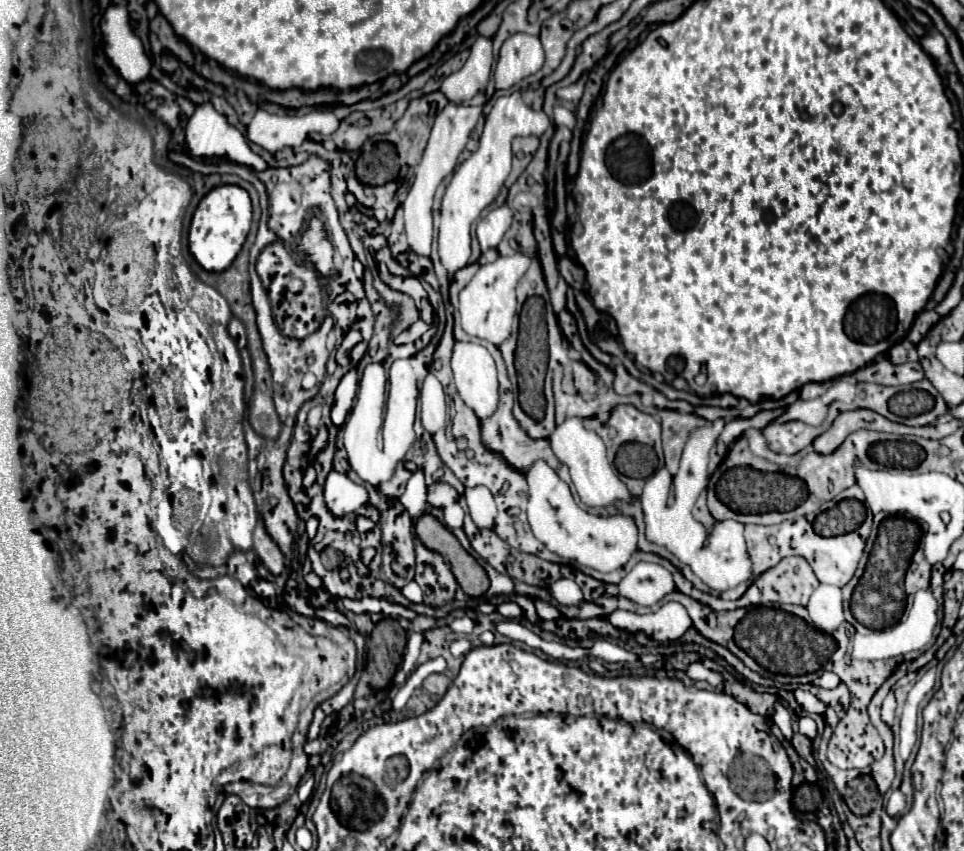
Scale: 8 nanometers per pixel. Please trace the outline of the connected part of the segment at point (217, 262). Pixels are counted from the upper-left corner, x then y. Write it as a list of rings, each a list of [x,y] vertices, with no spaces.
[[[217,186],[213,188],[197,206],[191,230],[189,230],[189,250],[193,258],[209,272],[223,272],[231,266],[235,256],[239,254],[247,232],[251,226],[251,200],[249,194],[239,186]]]

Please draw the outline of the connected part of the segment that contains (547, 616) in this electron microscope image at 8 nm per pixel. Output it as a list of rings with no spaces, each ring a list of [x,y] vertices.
[[[535,600],[535,606],[537,606],[537,614],[539,614],[539,618],[543,618],[543,620],[555,620],[555,618],[561,616],[559,610],[557,610],[555,606],[551,606],[551,604],[543,602],[543,600]]]

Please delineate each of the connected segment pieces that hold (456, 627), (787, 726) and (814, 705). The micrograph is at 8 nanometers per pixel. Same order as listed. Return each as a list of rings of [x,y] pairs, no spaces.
[[[468,616],[454,619],[449,627],[455,633],[471,634],[474,628],[474,621]]]
[[[779,701],[774,704],[774,714],[772,716],[772,720],[781,729],[781,732],[786,740],[791,741],[793,730],[791,726],[790,711],[782,703],[779,703]]]
[[[798,688],[793,693],[797,703],[806,712],[816,713],[820,715],[825,714],[826,712],[825,705],[810,692]]]

